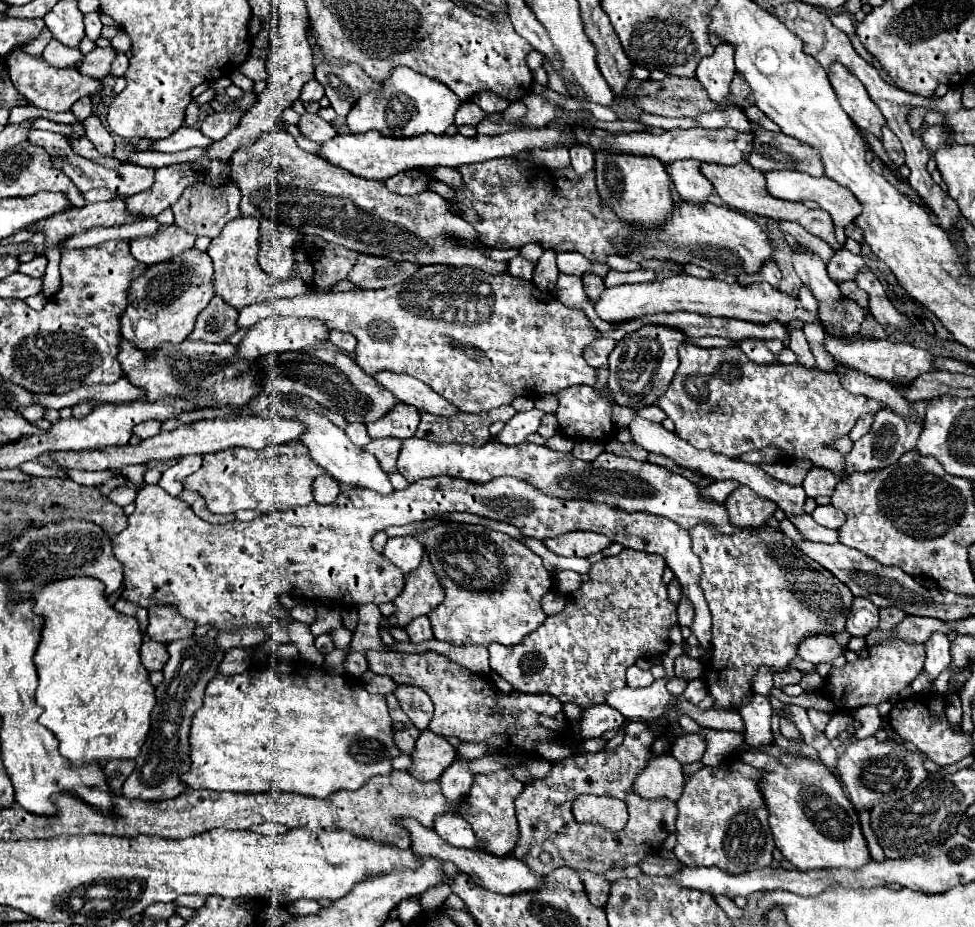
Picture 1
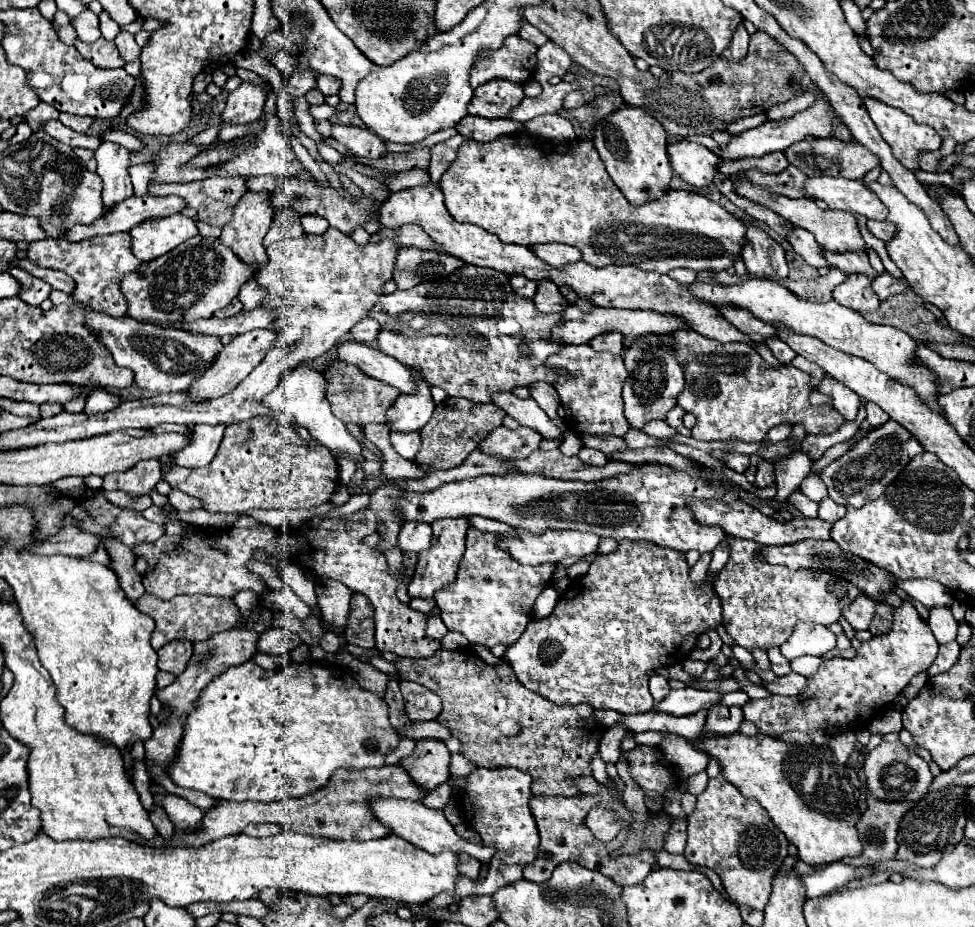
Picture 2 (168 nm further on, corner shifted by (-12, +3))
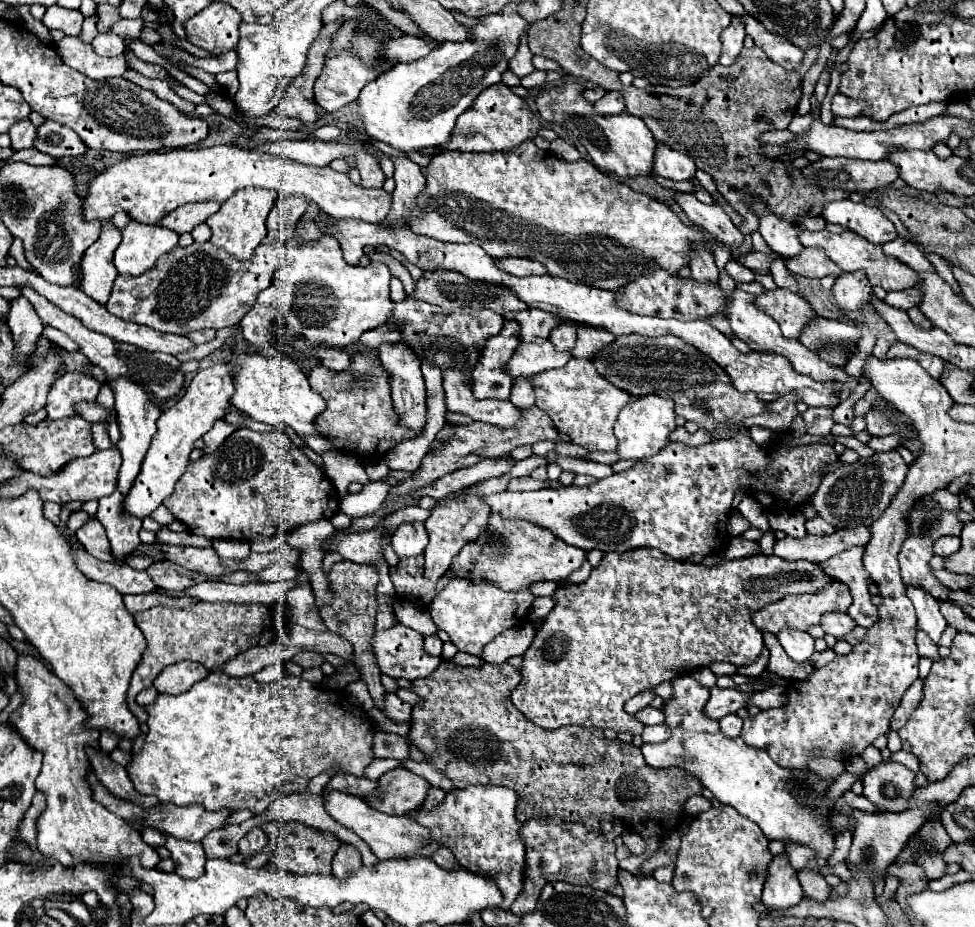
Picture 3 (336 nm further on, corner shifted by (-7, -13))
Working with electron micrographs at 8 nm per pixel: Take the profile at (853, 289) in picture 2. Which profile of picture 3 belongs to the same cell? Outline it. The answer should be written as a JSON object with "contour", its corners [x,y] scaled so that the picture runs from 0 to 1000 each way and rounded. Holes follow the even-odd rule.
{"contour":[[[864,293],[853,309],[853,317],[866,337],[878,337],[894,326],[894,309],[884,293]]]}

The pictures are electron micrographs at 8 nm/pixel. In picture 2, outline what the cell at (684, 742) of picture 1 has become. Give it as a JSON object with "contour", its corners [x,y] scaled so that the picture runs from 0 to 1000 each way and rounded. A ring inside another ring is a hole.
{"contour":[[[735,759],[725,770],[723,787],[729,790],[729,792],[750,792],[750,790],[758,787],[760,779],[762,779],[762,766],[758,762]]]}

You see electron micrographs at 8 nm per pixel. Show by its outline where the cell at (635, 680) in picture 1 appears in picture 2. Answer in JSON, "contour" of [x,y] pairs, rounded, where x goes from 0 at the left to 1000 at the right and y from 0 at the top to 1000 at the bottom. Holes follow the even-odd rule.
{"contour":[[[670,727],[670,729],[666,731],[666,742],[668,742],[668,751],[670,751],[672,757],[680,755],[680,751],[684,751],[684,746],[686,746],[684,731],[680,731],[680,729],[676,729],[676,727]]]}

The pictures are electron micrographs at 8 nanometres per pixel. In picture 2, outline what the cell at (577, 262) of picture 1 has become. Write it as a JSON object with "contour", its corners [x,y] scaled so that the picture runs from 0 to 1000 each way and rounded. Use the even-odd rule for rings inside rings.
{"contour":[[[549,263],[545,265],[545,270],[549,272],[549,276],[569,287],[577,287],[577,285],[584,285],[596,278],[596,272],[592,268],[577,265],[577,263]]]}

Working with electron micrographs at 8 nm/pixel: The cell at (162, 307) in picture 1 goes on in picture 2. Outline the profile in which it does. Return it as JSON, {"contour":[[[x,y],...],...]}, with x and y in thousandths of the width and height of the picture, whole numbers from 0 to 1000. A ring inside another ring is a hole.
{"contour":[[[202,252],[184,263],[184,268],[155,283],[147,283],[138,293],[126,298],[124,315],[132,330],[130,341],[143,347],[198,347],[231,332],[243,319],[249,304],[255,304],[262,293],[262,285],[245,283],[241,272],[227,263],[225,257],[208,257]]]}

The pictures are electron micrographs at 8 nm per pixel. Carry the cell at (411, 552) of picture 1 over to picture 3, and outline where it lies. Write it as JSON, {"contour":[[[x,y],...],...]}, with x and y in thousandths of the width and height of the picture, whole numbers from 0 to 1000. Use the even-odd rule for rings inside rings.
{"contour":[[[410,565],[402,578],[402,591],[404,595],[412,600],[431,600],[439,587],[439,576],[435,572],[435,565]]]}

